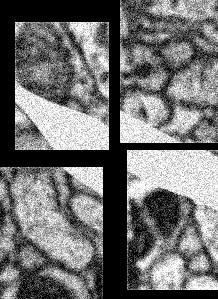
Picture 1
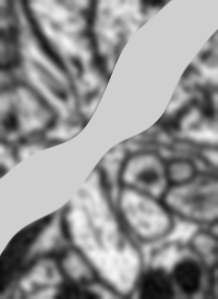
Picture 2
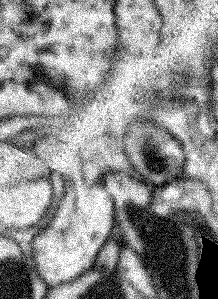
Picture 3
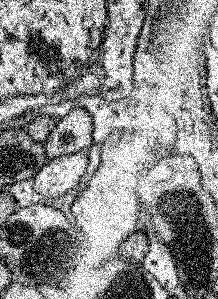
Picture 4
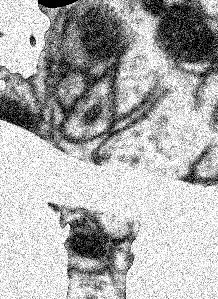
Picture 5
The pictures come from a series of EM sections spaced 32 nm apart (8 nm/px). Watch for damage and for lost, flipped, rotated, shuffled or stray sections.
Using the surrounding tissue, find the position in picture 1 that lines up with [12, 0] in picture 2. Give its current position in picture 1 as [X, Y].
[61, 35]

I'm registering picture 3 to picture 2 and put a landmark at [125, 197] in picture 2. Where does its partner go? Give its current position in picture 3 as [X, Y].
[46, 188]

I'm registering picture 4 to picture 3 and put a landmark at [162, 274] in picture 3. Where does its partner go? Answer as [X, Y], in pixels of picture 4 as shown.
[187, 269]

